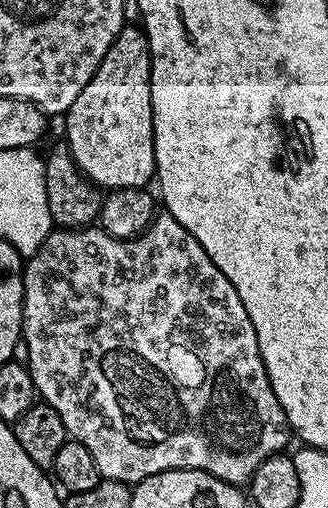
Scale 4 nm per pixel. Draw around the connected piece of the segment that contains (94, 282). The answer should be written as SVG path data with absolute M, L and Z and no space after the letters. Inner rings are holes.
M166 213L156 214L146 231L130 238L120 239L110 235L98 225L82 229L55 229L47 240L37 249L35 255L26 260L23 272L23 330L22 342L27 343L26 366L35 382L38 398L57 409L65 425L68 436L76 439L89 453L97 465L103 479L112 479L118 483L134 485L145 477L162 471L175 471L178 467L191 467L194 471L207 471L226 483L236 485L250 484L255 470L272 455L280 454L287 443L289 428L287 418L269 385L267 370L257 345L257 333L237 289L213 265L209 253L187 232L177 220ZM243 443L255 443L255 451L248 455L235 455L242 449Z

